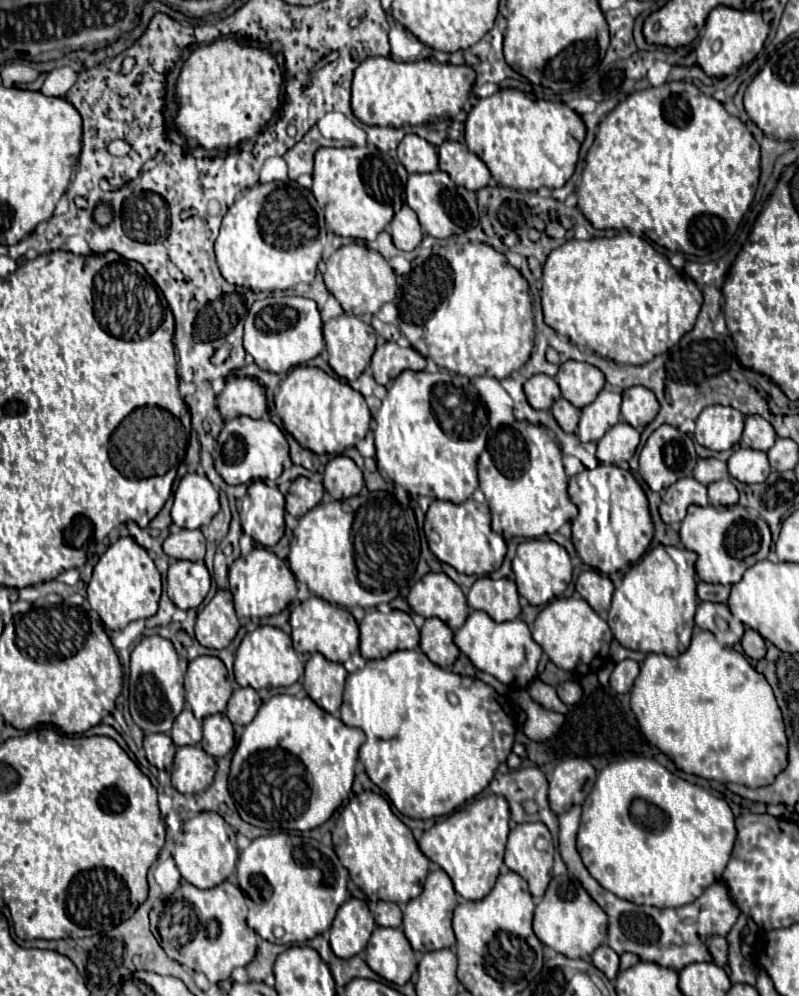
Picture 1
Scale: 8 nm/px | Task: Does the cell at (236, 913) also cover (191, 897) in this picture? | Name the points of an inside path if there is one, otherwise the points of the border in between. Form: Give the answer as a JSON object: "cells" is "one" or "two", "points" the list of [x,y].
{"cells":"one","points":[[222,913],[216,908],[209,913],[201,904]]}

